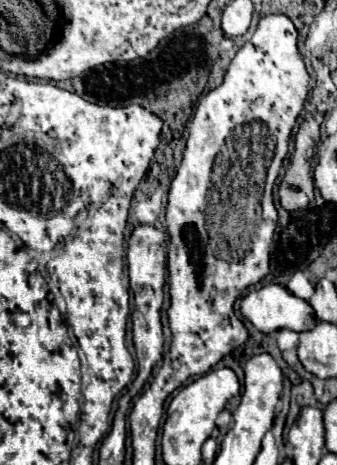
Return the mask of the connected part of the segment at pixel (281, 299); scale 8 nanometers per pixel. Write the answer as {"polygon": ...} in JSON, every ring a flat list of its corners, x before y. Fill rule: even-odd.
{"polygon":[[266,284,264,288,246,294,242,298,240,312,242,312,244,318,248,318,264,334,270,334,270,332,276,332,276,330,284,330,284,328,286,330,294,330,294,332,304,332,308,328,314,328,316,322,318,322,316,316,314,316,314,310,310,308,308,302,296,298,284,286,278,286,278,284]]}

